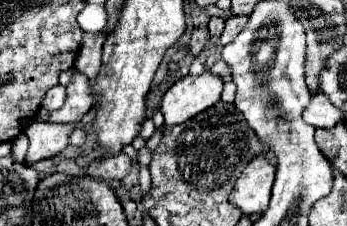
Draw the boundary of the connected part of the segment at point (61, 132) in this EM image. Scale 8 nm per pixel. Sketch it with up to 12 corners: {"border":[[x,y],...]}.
{"border":[[34,121],[24,165],[68,147],[74,125]]}

